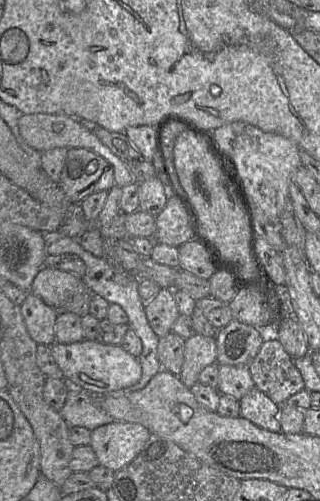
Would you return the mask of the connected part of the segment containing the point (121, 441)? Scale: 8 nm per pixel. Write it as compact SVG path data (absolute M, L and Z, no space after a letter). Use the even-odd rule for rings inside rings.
M114 420L91 431L90 446L99 465L117 472L135 459L150 435L141 423Z

